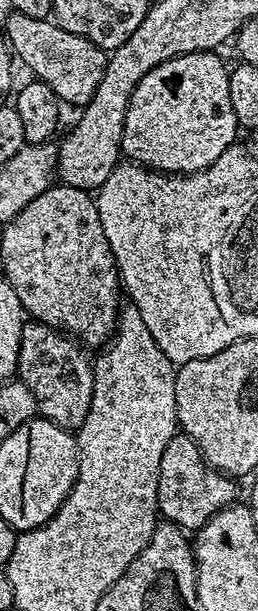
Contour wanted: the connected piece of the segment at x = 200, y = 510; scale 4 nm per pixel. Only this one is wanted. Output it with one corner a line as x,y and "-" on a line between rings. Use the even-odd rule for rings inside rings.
175,435
171,443
163,447
163,459
159,459
158,514
182,531
196,531
203,528
218,511
238,500
237,485
234,478
207,464
191,438

